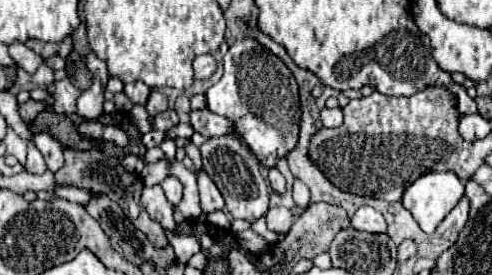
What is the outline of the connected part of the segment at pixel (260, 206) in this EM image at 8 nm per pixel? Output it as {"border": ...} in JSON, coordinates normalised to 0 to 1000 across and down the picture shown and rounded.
{"border":[[[447,491],[447,498],[427,498],[402,542],[411,564],[415,622],[427,636],[427,651],[447,687],[447,702],[459,731],[459,753],[476,796],[500,796],[512,811],[524,789],[541,782],[541,767],[545,767],[545,673],[528,636],[524,578],[508,556],[504,535],[492,527],[492,513],[484,513],[472,491]]]}

